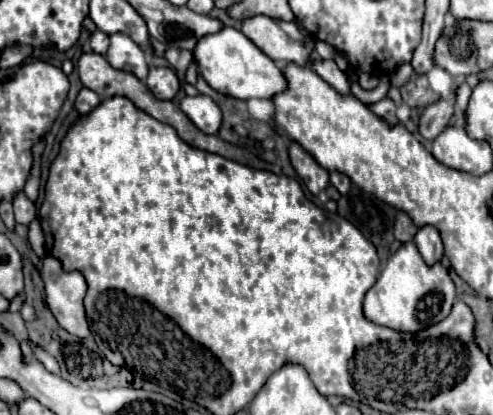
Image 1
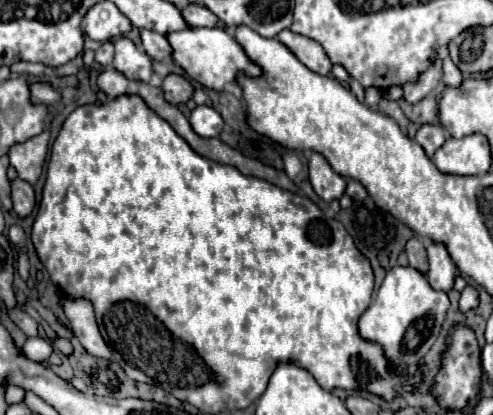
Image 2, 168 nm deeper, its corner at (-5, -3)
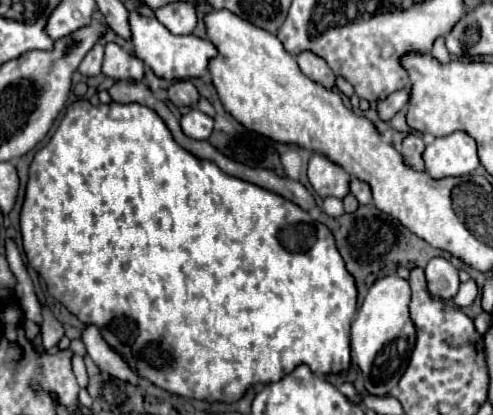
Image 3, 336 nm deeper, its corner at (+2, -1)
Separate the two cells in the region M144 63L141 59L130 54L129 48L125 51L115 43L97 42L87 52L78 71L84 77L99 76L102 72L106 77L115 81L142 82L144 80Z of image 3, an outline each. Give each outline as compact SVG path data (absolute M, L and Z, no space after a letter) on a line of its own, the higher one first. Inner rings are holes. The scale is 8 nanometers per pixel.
M103 41L97 42L97 44L87 52L81 64L79 64L78 71L84 77L99 76L102 72L102 64L104 58L104 46Z
M105 43L102 73L115 81L142 82L144 80L144 63L141 59L125 51L115 43Z

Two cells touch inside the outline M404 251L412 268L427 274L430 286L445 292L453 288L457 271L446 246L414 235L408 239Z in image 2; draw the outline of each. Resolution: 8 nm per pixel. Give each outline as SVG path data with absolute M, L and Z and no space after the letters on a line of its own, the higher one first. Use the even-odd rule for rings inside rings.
M417 236L410 237L405 245L405 253L408 262L414 269L418 269L421 273L427 274L429 263L427 258L426 241Z
M426 241L426 249L429 263L428 284L434 289L449 292L453 288L457 271L448 248L436 241Z

